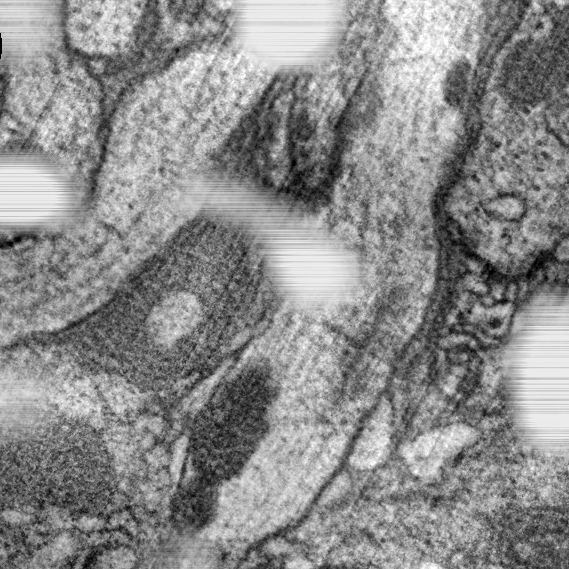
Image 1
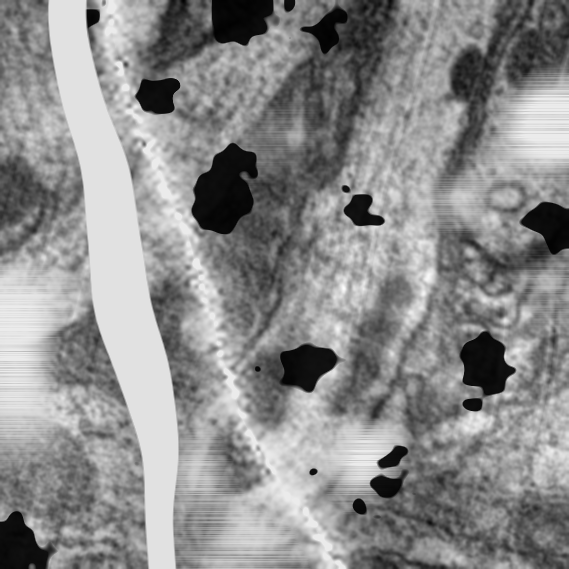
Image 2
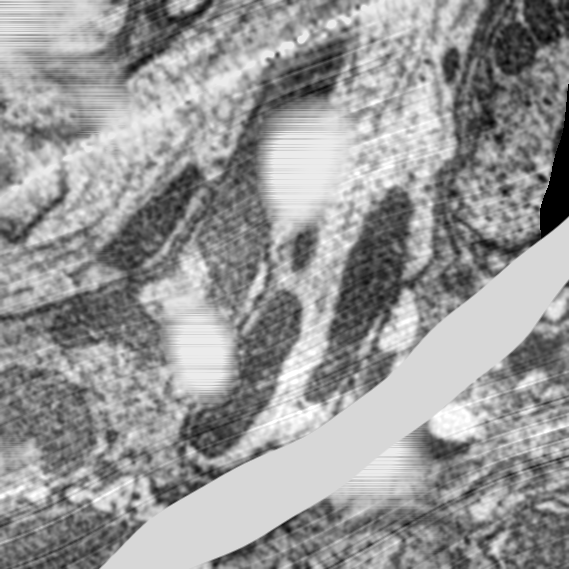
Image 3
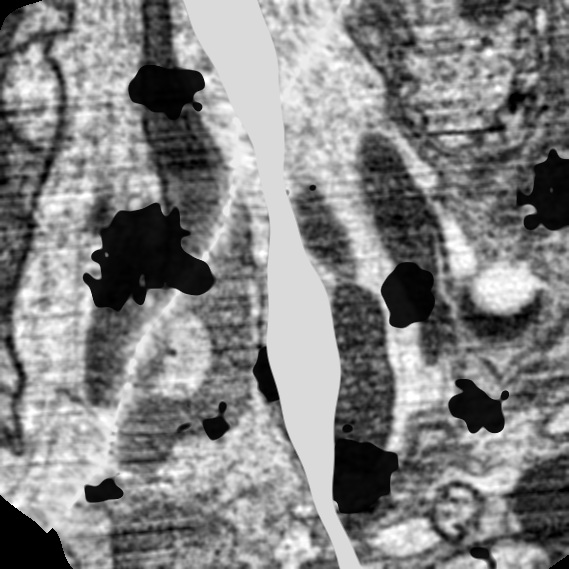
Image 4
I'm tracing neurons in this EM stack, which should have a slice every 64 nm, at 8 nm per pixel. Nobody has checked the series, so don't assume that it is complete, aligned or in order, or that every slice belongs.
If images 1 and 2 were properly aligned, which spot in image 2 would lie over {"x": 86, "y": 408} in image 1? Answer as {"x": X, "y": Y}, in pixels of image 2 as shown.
{"x": 64, "y": 421}

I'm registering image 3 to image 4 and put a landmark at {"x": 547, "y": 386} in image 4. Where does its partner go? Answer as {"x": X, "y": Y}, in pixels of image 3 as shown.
{"x": 422, "y": 521}

